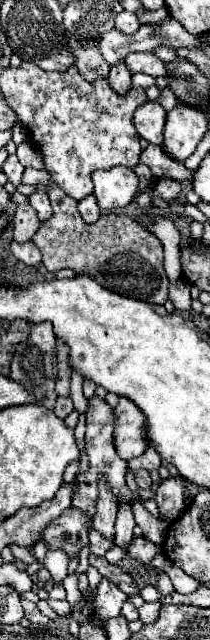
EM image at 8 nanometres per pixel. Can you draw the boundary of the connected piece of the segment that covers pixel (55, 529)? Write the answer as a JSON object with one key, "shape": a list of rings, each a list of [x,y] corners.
{"shape":[[[70,507],[44,529],[42,539],[50,549],[64,549],[70,557],[74,557],[84,545],[88,545],[90,521],[90,515]]]}

